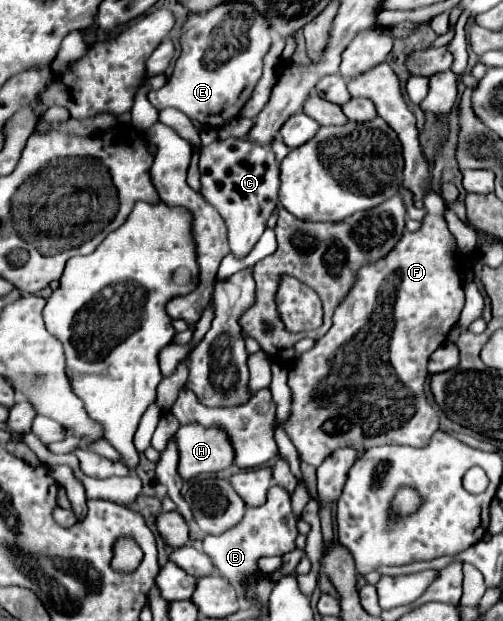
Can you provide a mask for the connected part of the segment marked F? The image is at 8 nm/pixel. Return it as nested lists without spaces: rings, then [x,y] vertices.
[[[429,189],[423,197],[423,205],[427,215],[421,221],[421,229],[405,233],[387,255],[357,271],[353,287],[333,313],[331,329],[317,339],[311,351],[296,355],[287,365],[288,386],[293,395],[291,413],[283,423],[277,423],[277,427],[287,433],[299,459],[307,465],[321,465],[323,459],[339,447],[351,447],[359,453],[375,445],[425,447],[439,427],[439,417],[435,409],[429,407],[423,391],[429,377],[427,359],[459,321],[465,295],[463,283],[453,269],[455,239],[443,221],[439,193]]]

